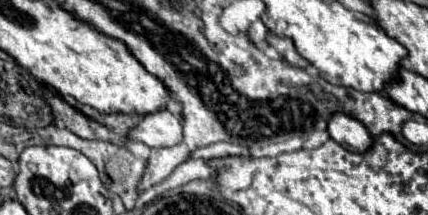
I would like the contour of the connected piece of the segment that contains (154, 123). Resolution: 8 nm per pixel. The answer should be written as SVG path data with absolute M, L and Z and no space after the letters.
M167 109L149 113L135 129L131 129L129 139L141 141L149 147L173 147L183 139L181 119Z

